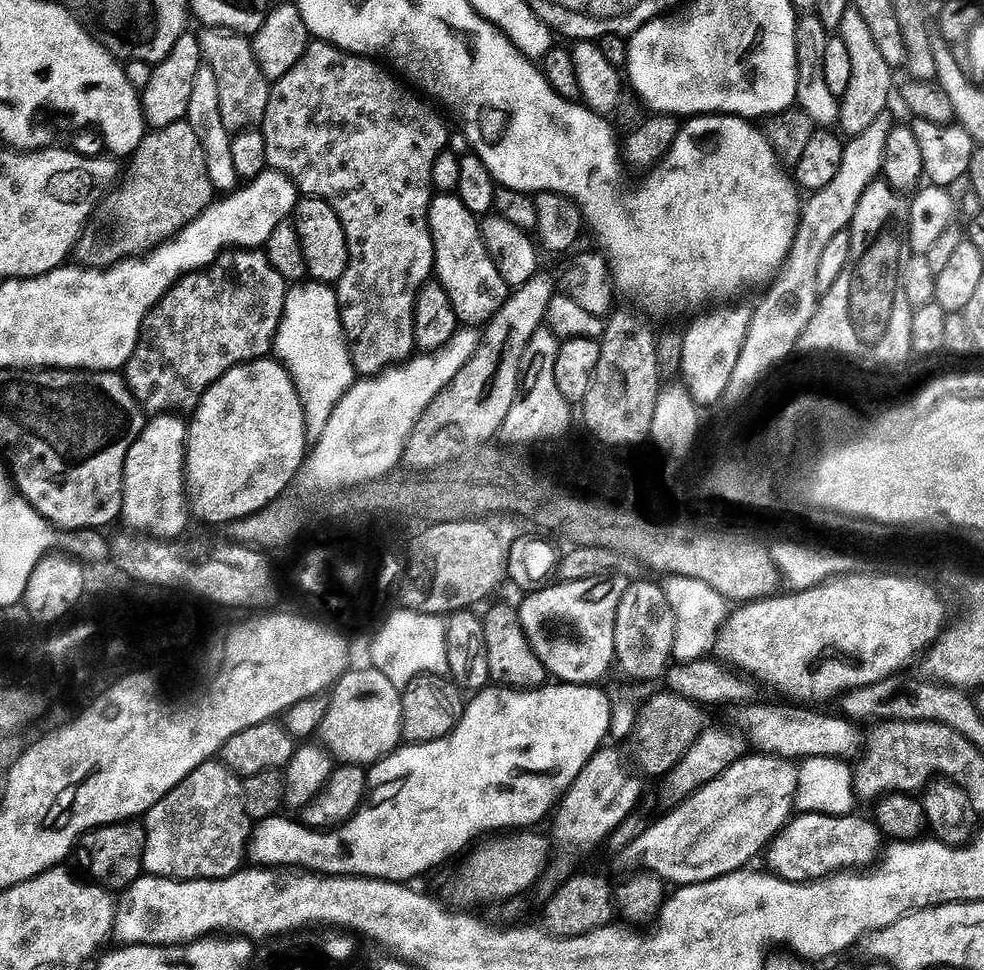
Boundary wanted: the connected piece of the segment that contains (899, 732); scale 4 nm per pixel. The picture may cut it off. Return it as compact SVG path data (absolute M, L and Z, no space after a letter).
M888 722L876 736L876 746L855 765L855 795L862 801L876 802L888 793L916 794L925 789L936 776L949 776L957 780L960 776L960 742L967 742L945 724L934 722Z

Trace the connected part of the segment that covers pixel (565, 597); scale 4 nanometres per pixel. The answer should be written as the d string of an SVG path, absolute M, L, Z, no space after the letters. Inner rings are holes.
M586 579L556 582L546 588L538 588L527 593L524 605L518 611L522 636L528 639L530 652L545 666L549 677L562 684L587 684L596 686L600 679L616 664L616 619L622 614L622 606L628 596L627 579Z

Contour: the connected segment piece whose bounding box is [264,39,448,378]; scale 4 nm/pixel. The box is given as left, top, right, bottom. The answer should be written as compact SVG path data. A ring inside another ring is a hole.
M317 39L315 42L309 43L307 54L296 63L294 70L290 70L282 79L275 81L272 97L268 103L266 117L268 128L266 127L264 132L264 140L268 143L267 167L273 172L281 172L284 176L292 177L297 189L305 197L313 200L324 200L326 203L332 204L344 224L344 229L348 235L350 259L346 274L340 283L335 285L335 289L342 310L341 320L344 323L344 330L352 351L353 366L357 373L364 378L379 376L389 368L395 368L397 365L410 361L417 351L416 299L421 288L433 279L436 266L436 247L434 246L432 231L428 225L428 207L432 204L434 195L432 167L435 166L440 151L448 144L447 122L431 108L433 105L427 99L421 98L411 87L408 87L409 89L404 88L405 81L403 79L400 79L401 81L395 80L391 74L393 75L383 63L377 62L375 59L358 56L354 52L346 52L343 48L328 43L327 40Z

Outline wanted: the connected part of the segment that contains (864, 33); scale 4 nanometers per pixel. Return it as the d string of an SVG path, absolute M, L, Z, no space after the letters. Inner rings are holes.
M852 6L848 9L848 13L842 18L838 36L846 42L846 50L850 50L850 66L854 66L850 86L842 97L839 125L844 126L849 137L856 137L874 126L879 116L889 111L888 103L891 102L892 96L894 100L894 88L892 92L894 70L882 56L882 50L879 49L878 42L871 33L871 26L858 7Z

